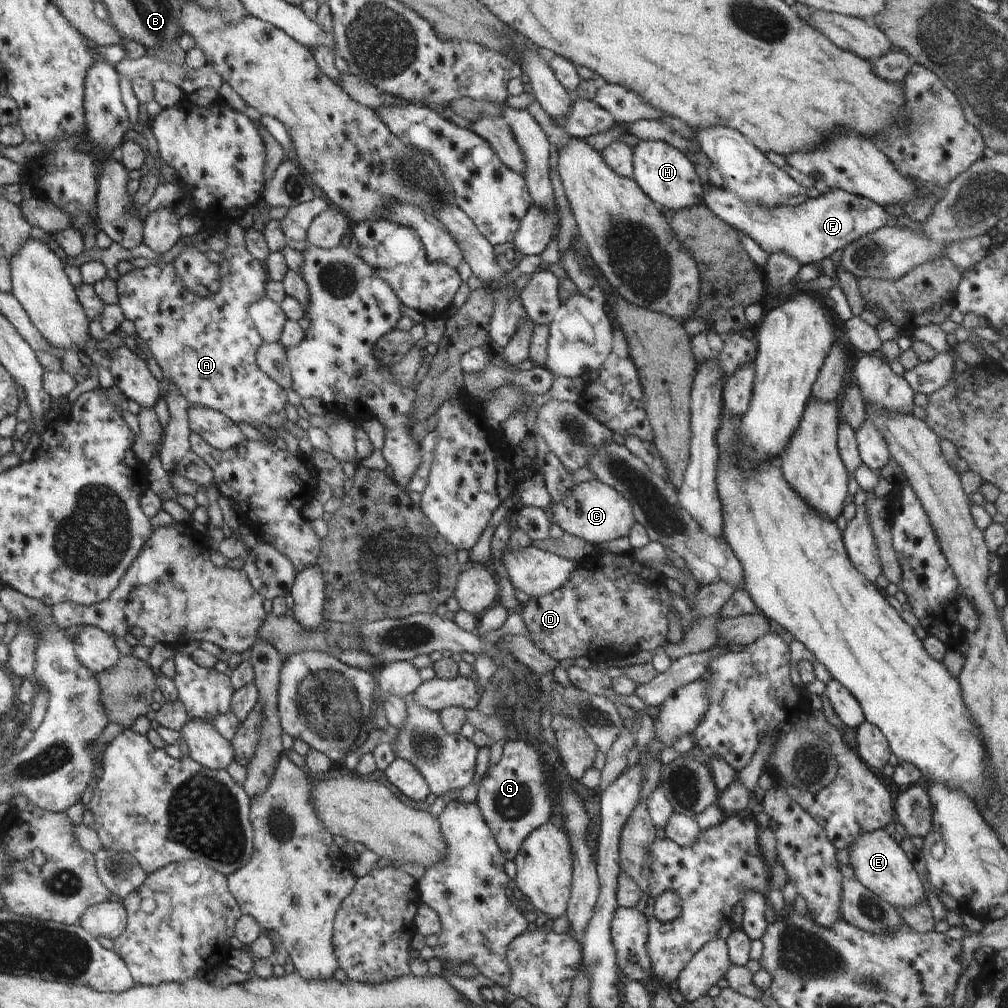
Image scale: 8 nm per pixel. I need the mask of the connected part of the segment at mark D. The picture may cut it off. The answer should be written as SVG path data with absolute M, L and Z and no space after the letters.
M632 553L594 554L577 561L570 578L558 590L530 597L520 614L527 627L527 637L543 653L555 661L586 656L595 665L600 660L605 662L609 657L623 658L640 650L653 652L664 641L668 641L666 636L670 614L677 612L672 605L672 587L670 578L666 578L646 561L638 560Z

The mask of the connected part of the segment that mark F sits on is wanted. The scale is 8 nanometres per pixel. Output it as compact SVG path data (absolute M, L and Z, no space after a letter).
M711 182L709 184L703 186L703 203L716 216L749 236L769 256L782 253L799 262L801 266L820 263L839 248L882 228L890 216L883 206L873 200L842 189L820 194L815 199L809 198L801 205L778 205L774 208L754 201L747 203L728 187L718 187Z

